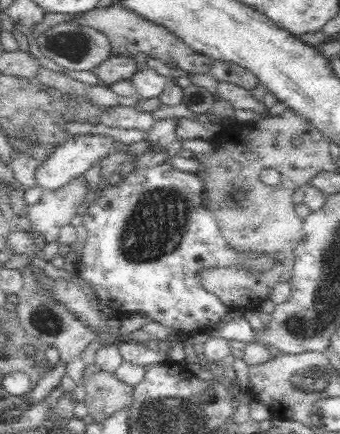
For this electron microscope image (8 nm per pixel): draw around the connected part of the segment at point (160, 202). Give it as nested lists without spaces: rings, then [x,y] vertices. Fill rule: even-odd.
[[[168,161],[156,167],[135,167],[119,185],[109,185],[82,217],[88,235],[75,273],[81,277],[83,286],[117,314],[147,317],[177,331],[180,337],[198,332],[213,335],[217,325],[223,323],[225,315],[232,309],[223,304],[217,295],[205,290],[197,275],[207,267],[229,268],[241,264],[263,271],[272,265],[267,257],[245,257],[243,263],[239,263],[241,259],[237,253],[221,237],[215,215],[203,203],[204,188],[205,178],[201,174],[182,171]]]

